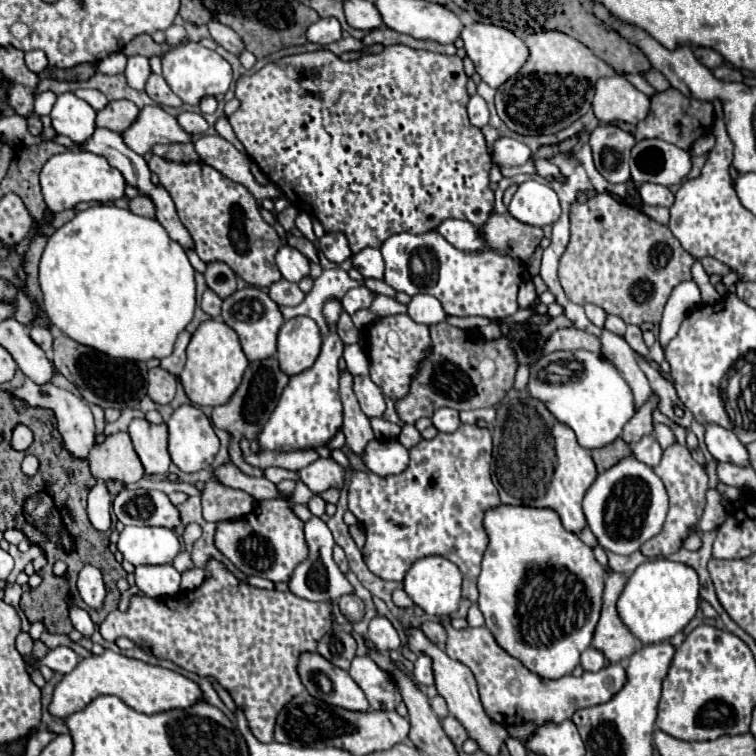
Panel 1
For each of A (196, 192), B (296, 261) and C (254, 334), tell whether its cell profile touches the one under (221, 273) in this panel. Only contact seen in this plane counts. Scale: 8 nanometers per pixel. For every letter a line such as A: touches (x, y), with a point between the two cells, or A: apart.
A: touches (224, 263)
B: apart
C: touches (230, 294)

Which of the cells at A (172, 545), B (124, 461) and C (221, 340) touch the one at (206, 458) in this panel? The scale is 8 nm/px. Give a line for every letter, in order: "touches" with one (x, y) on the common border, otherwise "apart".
A: apart
B: apart
C: touches (194, 404)

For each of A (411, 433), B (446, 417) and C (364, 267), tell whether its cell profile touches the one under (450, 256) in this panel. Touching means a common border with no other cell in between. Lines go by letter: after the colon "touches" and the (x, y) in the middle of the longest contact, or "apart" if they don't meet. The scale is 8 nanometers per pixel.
A: apart
B: apart
C: touches (383, 262)

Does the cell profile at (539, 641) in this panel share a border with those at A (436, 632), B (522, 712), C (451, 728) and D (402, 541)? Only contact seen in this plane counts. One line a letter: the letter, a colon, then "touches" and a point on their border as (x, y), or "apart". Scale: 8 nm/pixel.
A: apart
B: touches (519, 659)
C: apart
D: touches (485, 551)

